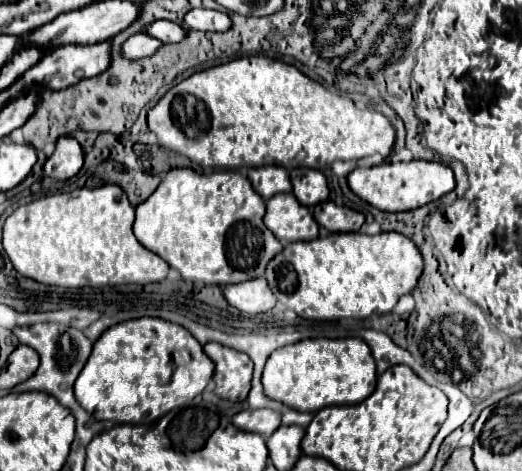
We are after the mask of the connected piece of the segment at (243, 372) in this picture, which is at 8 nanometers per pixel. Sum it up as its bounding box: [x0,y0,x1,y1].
[203,342,253,402]

